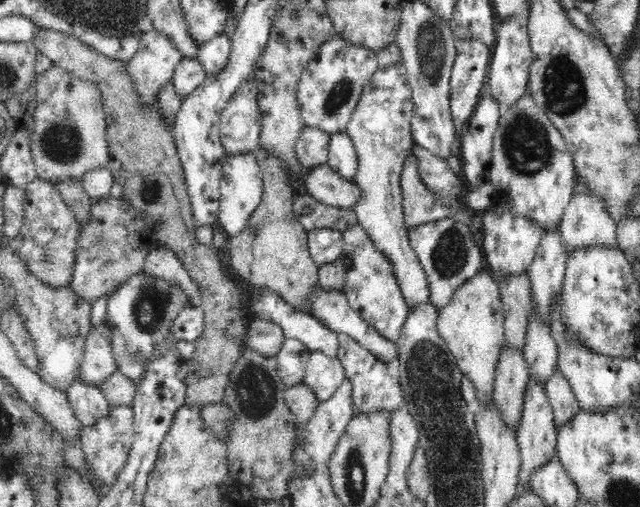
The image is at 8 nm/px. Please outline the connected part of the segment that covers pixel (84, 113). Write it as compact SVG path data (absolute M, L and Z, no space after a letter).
M53 65L51 69L38 75L36 86L36 109L34 114L34 133L31 134L31 154L36 167L36 174L52 184L65 178L82 179L86 171L108 167L110 159L107 142L107 121L102 103L102 93L96 85L75 76L61 67Z

